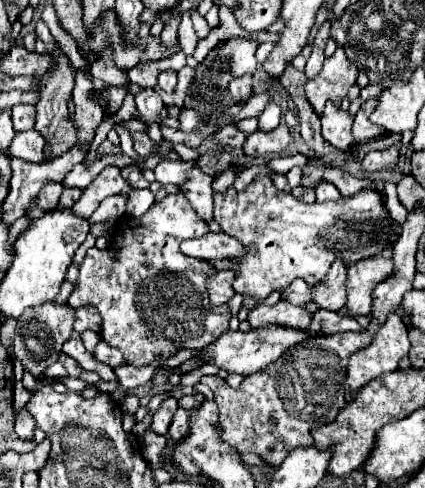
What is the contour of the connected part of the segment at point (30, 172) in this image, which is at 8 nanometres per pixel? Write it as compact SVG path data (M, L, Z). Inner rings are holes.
M80 145L66 151L60 159L52 163L28 163L18 157L12 157L12 183L8 199L2 205L2 223L12 225L16 219L20 219L26 209L32 205L34 195L40 191L40 187L48 181L60 183L66 173L76 163L82 163L84 151L80 151Z

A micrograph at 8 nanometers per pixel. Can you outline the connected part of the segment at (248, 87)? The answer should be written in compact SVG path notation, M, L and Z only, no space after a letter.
M250 75L232 77L232 81L228 83L228 91L232 93L234 101L248 101L252 93L252 77Z

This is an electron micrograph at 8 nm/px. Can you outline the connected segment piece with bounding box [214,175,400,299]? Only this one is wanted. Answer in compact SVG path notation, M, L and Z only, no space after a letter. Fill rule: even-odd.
M256 175L254 181L244 189L236 191L234 187L228 187L224 193L214 193L214 221L220 225L220 231L226 235L236 237L246 253L236 259L234 271L234 291L244 297L256 297L266 299L276 289L286 289L296 277L306 279L308 283L318 283L326 277L330 265L336 259L344 259L348 263L356 263L366 257L382 255L390 251L390 243L398 239L394 233L394 227L400 229L390 217L382 203L382 197L372 191L360 191L352 197L342 197L338 201L324 201L324 203L304 203L298 201L294 195L286 195L278 191L268 175Z

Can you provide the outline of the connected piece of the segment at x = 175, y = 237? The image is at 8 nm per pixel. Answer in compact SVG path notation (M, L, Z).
M180 191L174 195L166 195L164 201L152 205L148 213L144 213L138 219L124 217L118 227L120 227L118 231L122 231L124 227L124 239L120 249L118 251L112 249L98 251L96 247L88 249L82 265L78 267L80 273L74 291L68 297L68 305L74 309L88 303L98 309L98 313L102 315L100 337L104 343L120 349L128 365L144 367L156 357L160 357L160 363L164 363L180 349L204 349L210 343L214 343L222 333L228 331L230 321L228 305L212 307L212 303L208 303L206 277L214 275L216 271L206 261L188 259L186 255L180 255L180 243L184 239L200 237L206 235L204 231L208 231L206 223L196 215L196 211L192 211L192 207L188 207L188 201L184 199L184 195L180 195Z

